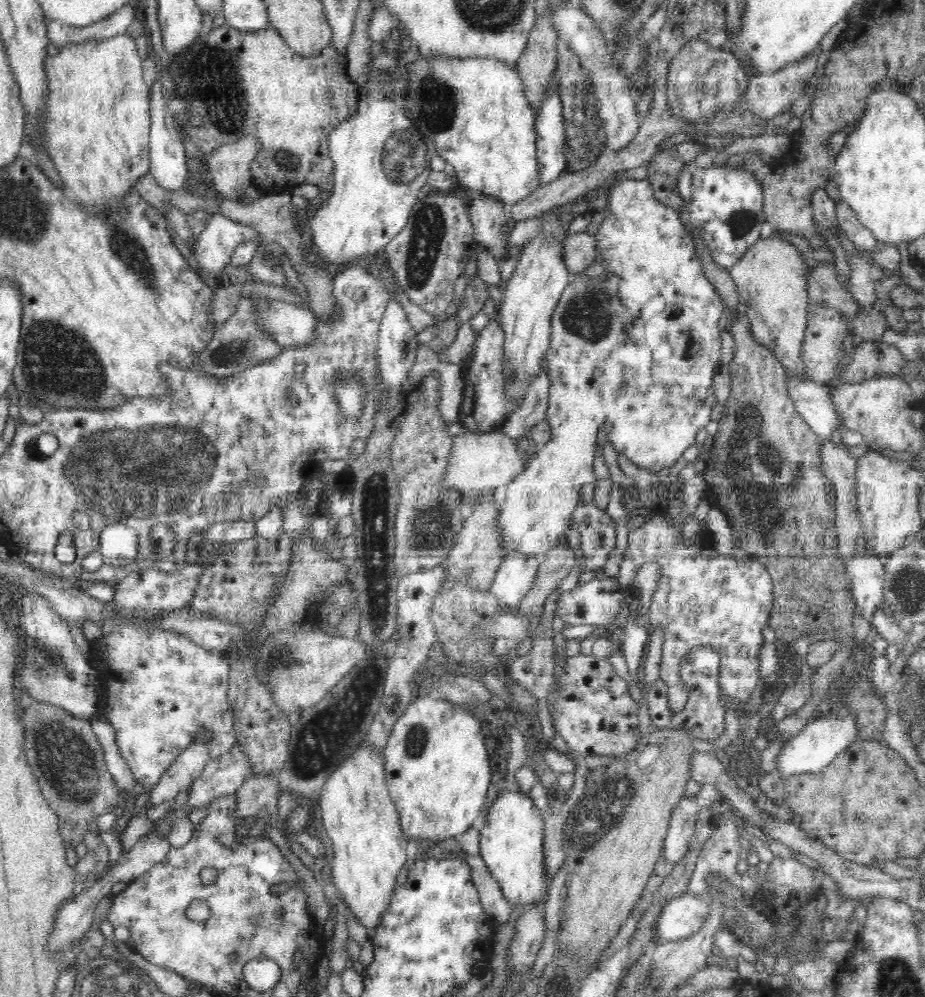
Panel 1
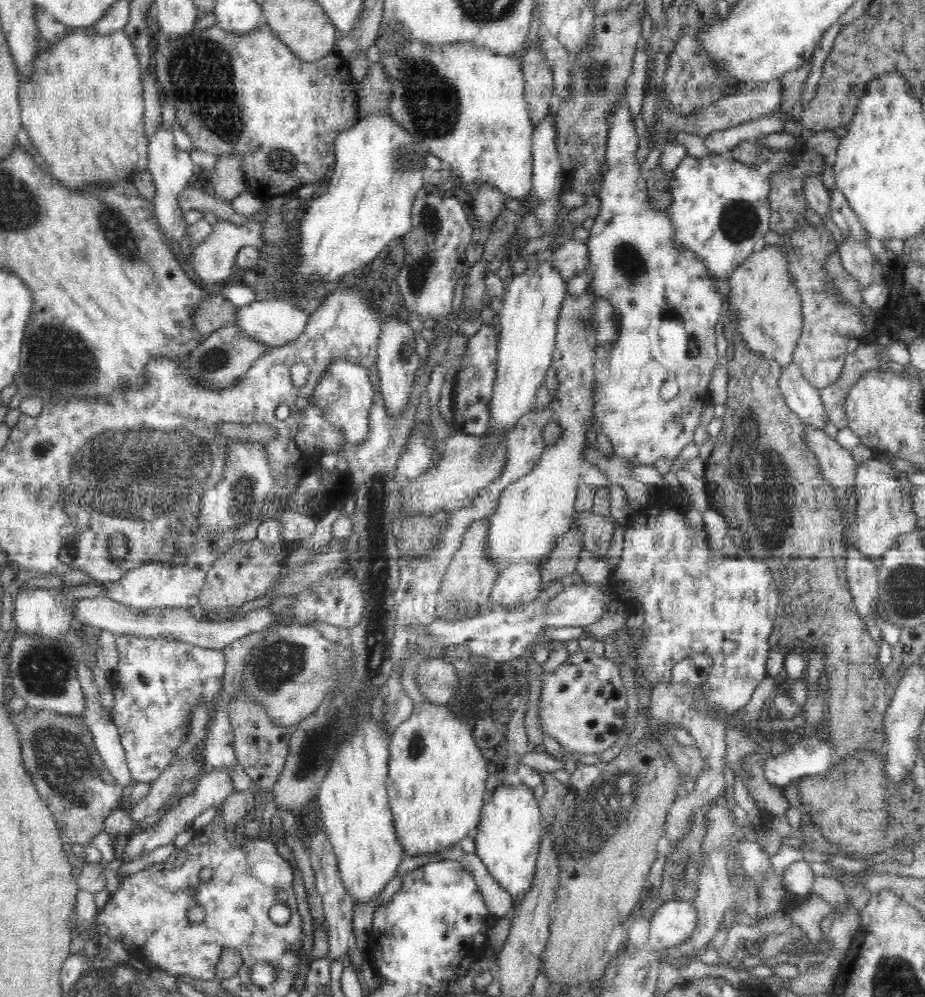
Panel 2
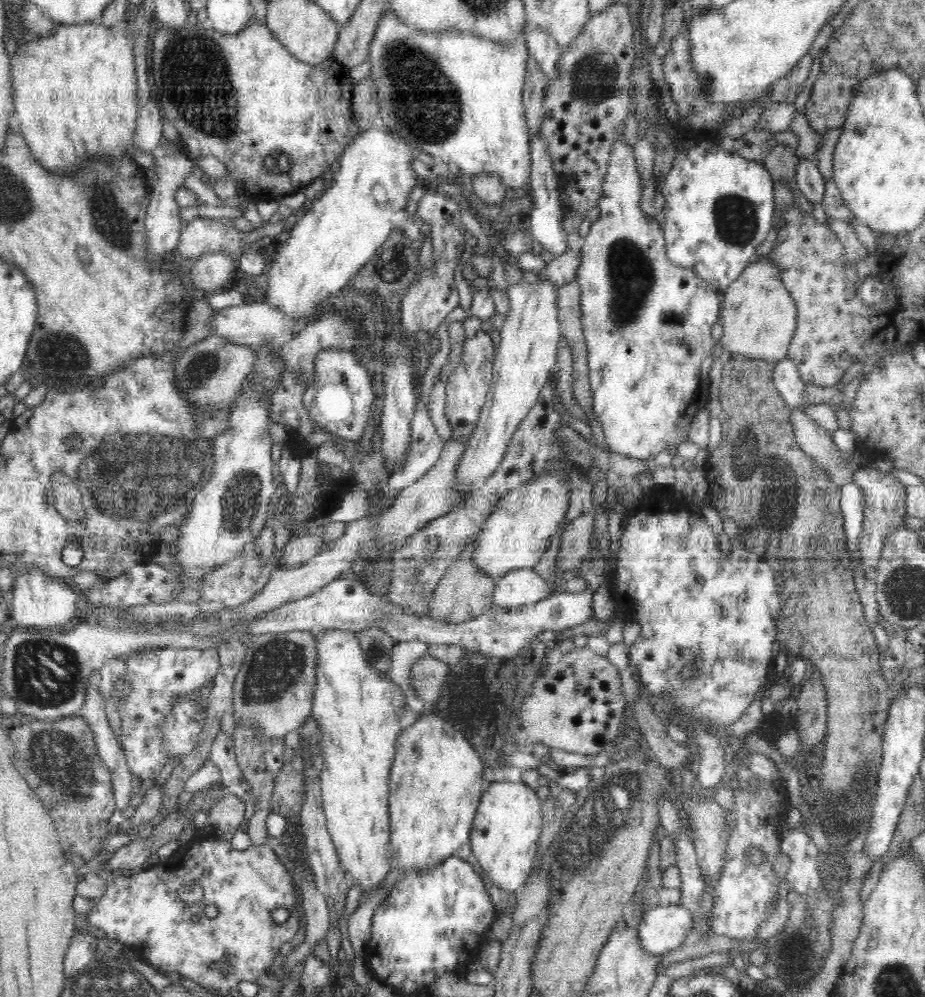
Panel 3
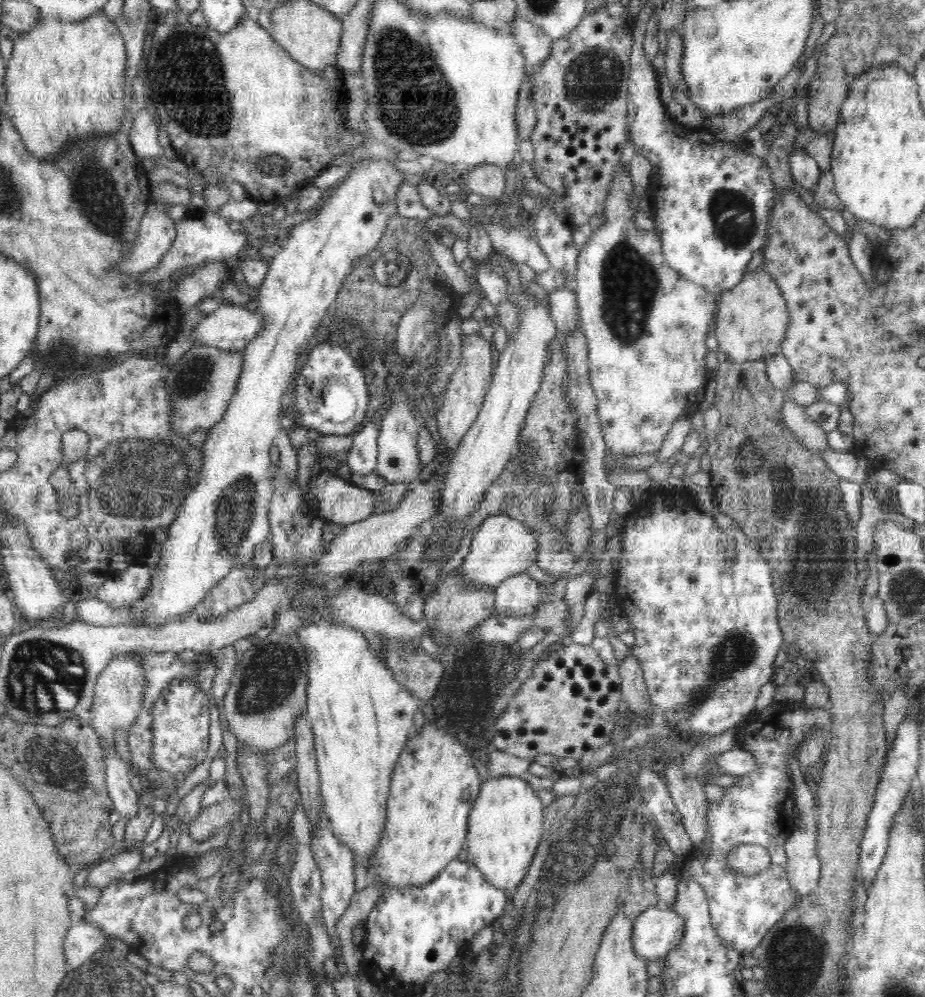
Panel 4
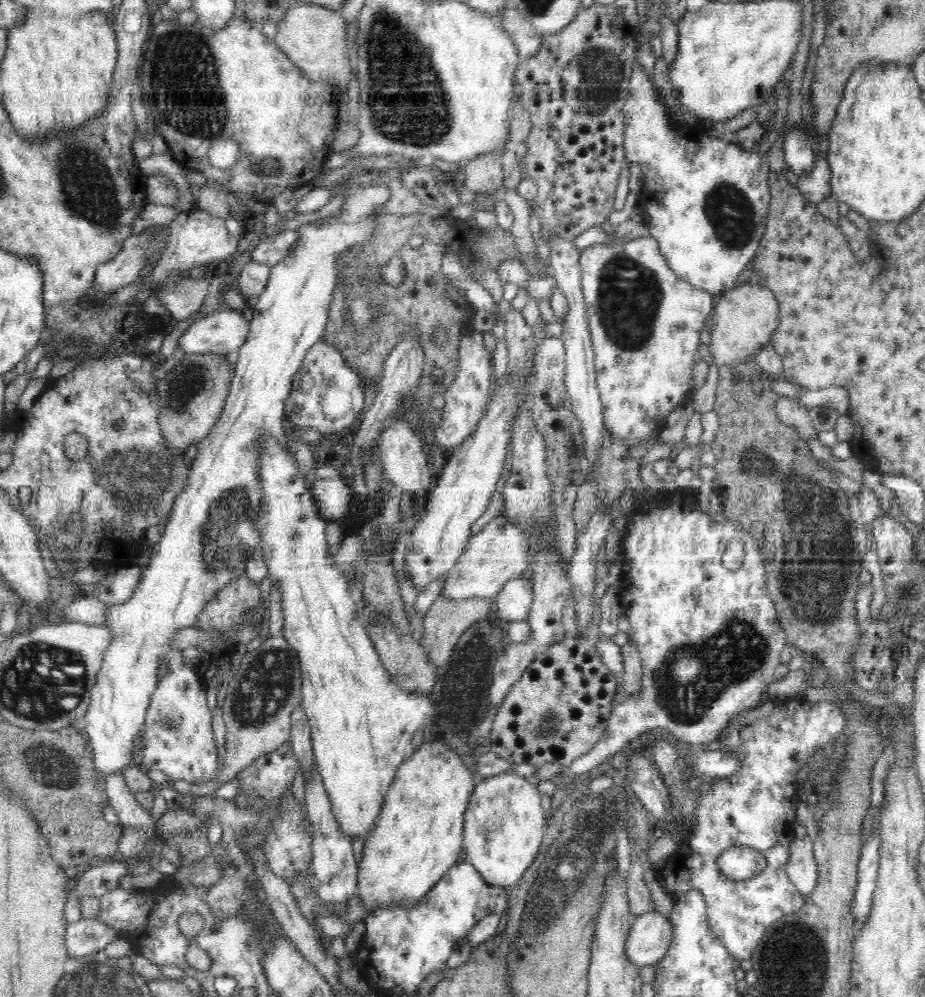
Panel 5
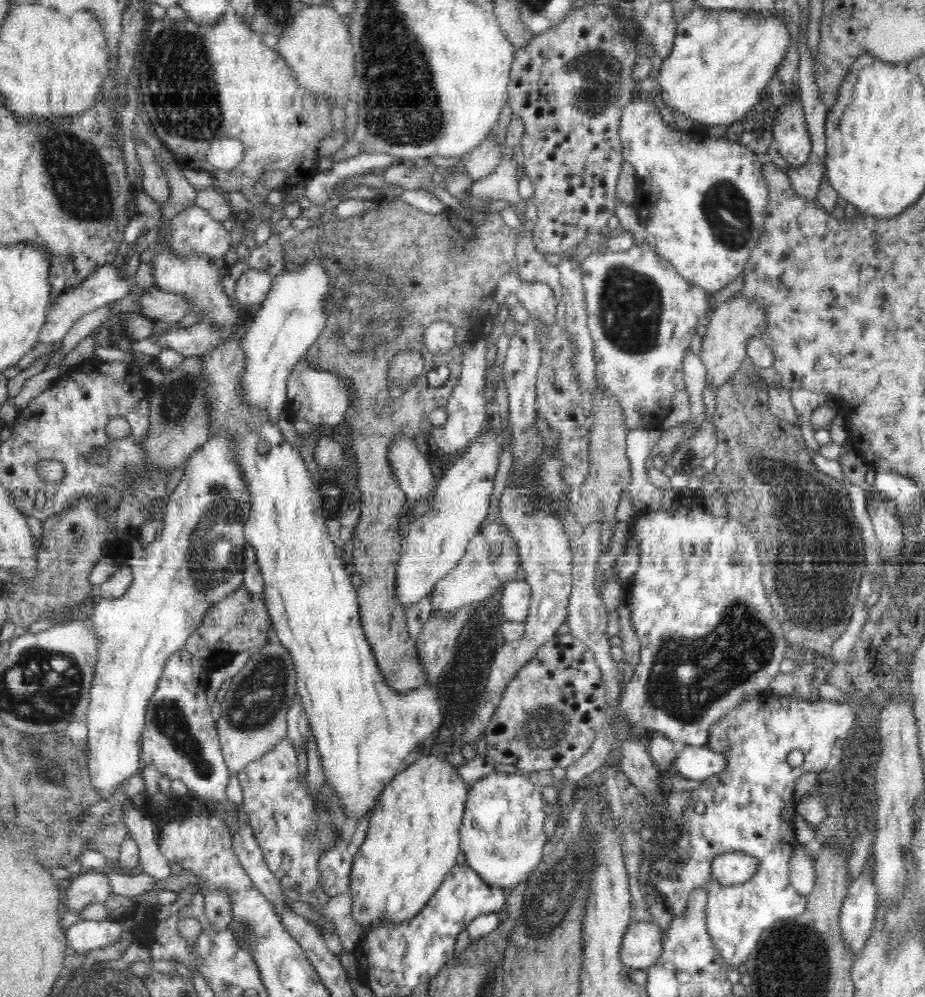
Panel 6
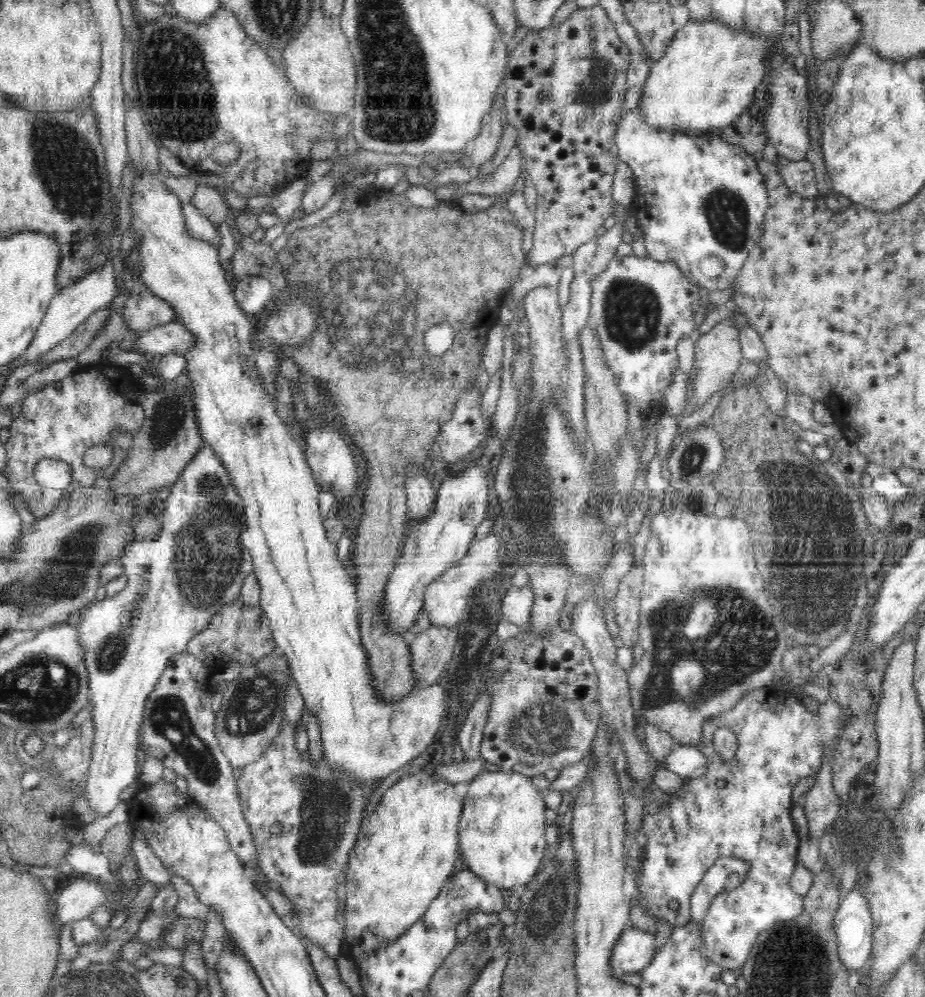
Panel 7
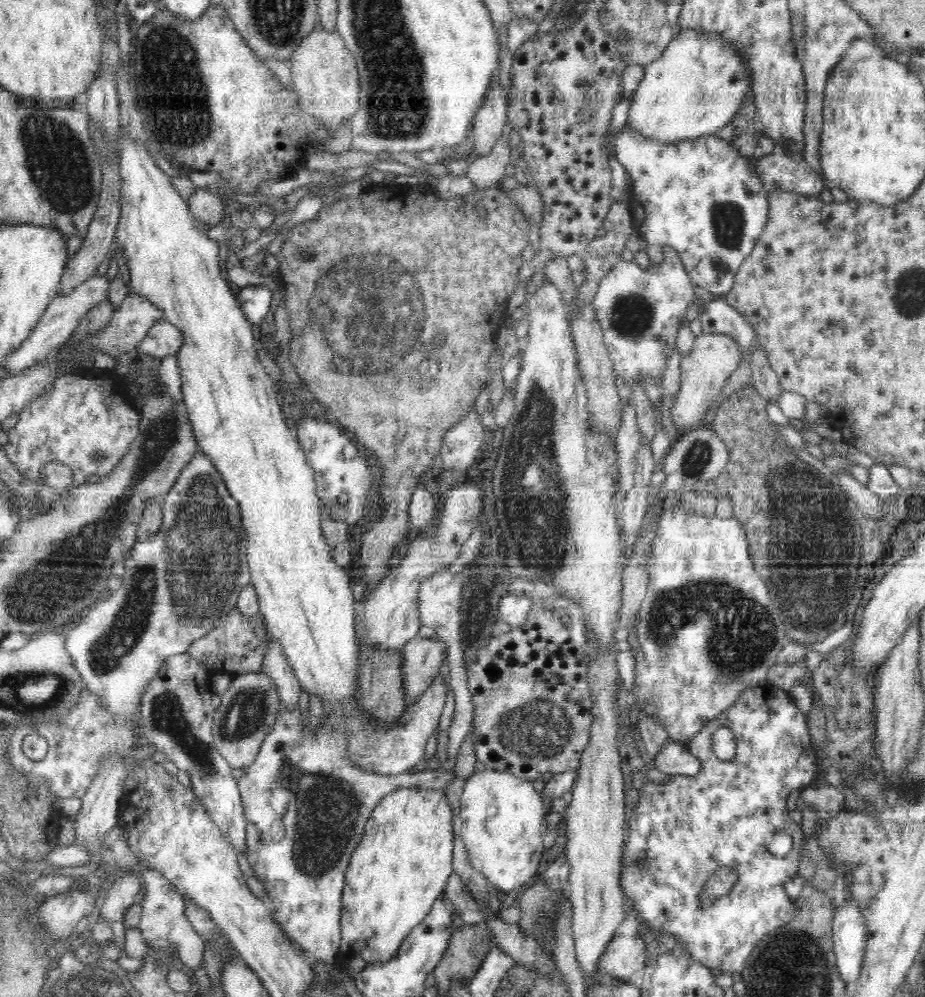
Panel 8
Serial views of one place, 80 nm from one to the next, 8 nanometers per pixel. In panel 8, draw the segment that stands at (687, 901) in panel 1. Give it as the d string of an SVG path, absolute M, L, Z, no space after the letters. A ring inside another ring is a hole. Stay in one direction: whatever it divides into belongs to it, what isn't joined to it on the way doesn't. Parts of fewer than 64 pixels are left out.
M616 934L609 940L598 959L597 971L628 981L634 972L644 968L647 960L646 945L640 936L626 937Z

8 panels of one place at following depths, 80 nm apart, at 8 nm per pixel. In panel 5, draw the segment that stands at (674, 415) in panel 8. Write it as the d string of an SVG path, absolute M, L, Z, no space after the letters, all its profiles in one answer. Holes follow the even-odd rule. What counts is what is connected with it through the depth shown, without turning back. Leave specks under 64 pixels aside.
M749 282L726 290L717 296L713 309L711 340L707 344L710 365L735 367L742 364L762 346L770 346L772 335L779 328L779 302L766 286Z

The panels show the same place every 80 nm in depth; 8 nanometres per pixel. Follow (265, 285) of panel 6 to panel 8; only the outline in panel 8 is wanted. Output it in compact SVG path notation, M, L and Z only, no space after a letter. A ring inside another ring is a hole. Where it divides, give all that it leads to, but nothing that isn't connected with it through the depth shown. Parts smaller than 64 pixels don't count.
M254 285L239 288L236 294L248 322L257 329L270 312L272 291L264 285Z

